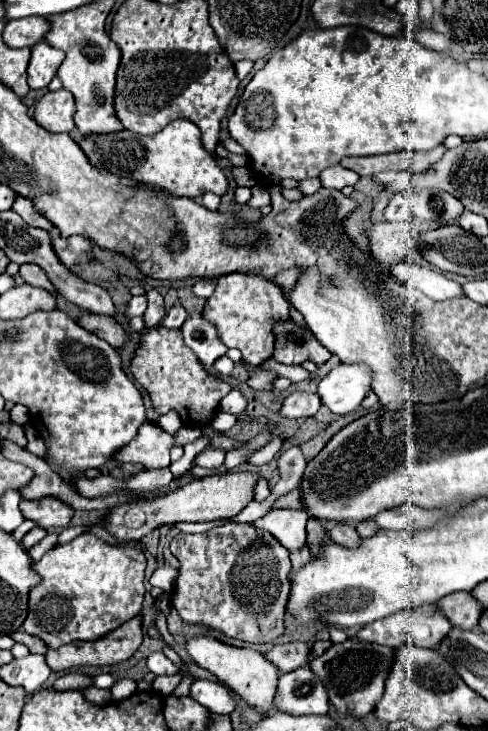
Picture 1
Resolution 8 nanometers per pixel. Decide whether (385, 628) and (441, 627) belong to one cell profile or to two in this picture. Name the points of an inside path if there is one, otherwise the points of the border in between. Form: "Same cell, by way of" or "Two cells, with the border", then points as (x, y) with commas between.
Same cell, by way of (436, 625)

